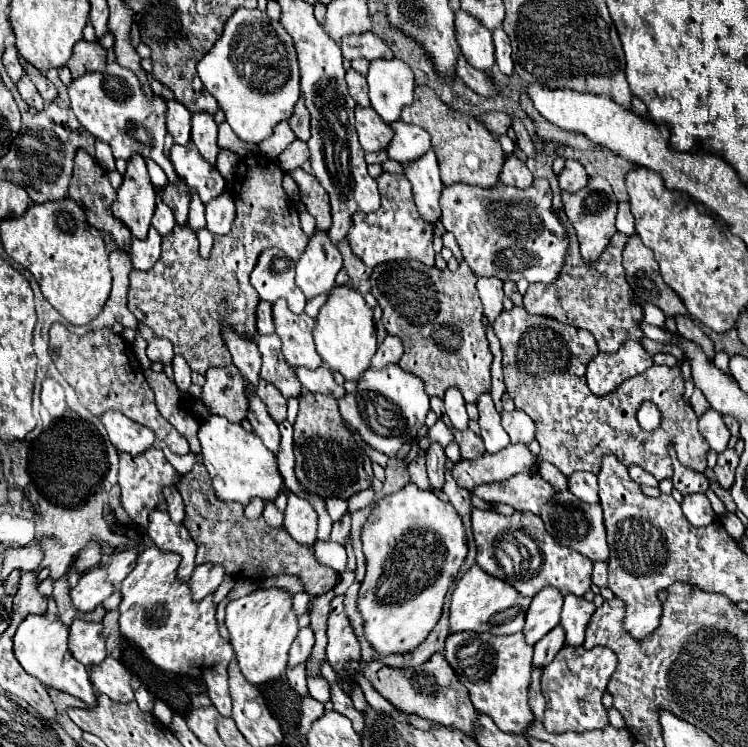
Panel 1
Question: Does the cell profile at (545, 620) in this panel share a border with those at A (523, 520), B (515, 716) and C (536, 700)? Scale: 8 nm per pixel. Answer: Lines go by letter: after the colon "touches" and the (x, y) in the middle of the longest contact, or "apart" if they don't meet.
A: touches (551, 586)
B: touches (525, 639)
C: apart

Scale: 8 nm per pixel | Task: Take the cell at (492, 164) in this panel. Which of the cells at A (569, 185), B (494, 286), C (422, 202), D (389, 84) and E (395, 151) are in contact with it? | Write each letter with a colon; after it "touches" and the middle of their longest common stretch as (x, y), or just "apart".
A: apart
B: apart
C: touches (438, 166)
D: touches (408, 104)
E: touches (419, 127)

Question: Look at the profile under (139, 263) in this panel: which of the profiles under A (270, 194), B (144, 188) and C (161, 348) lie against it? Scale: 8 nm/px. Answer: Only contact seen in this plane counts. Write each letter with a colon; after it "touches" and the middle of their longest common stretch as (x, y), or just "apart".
A: touches (155, 263)
B: touches (144, 238)
C: apart

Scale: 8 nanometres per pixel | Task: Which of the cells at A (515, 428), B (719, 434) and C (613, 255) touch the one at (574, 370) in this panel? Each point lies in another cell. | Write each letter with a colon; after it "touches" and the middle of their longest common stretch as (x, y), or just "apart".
A: touches (530, 419)
B: touches (701, 435)
C: touches (564, 323)

